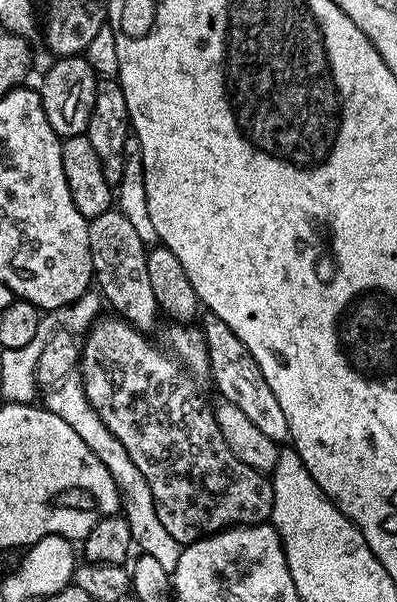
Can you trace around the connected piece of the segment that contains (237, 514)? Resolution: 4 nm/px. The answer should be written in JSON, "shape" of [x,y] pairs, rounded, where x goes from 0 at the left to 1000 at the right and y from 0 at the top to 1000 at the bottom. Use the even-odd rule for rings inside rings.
{"shape":[[[302,525],[282,527],[257,527],[252,532],[237,535],[212,556],[199,603],[199,633],[204,643],[214,646],[214,656],[229,671],[229,678],[239,678],[249,698],[259,698],[259,704],[270,704],[270,711],[300,731],[300,738],[310,738],[310,744],[320,744],[320,754],[330,757],[330,764],[340,764],[350,784],[360,784],[360,792],[370,797],[370,804],[380,811],[380,824],[390,831],[390,852],[398,854],[401,865],[411,869],[411,877],[421,877],[426,889],[463,910],[479,907],[486,900],[504,899],[506,894],[526,892],[529,887],[547,887],[557,880],[584,880],[589,874],[655,874],[675,869],[688,857],[685,799],[670,789],[655,787],[642,777],[622,777],[622,771],[612,771],[612,764],[602,764],[592,757],[592,751],[582,751],[582,744],[572,744],[572,738],[562,731],[562,718],[552,718],[552,704],[537,689],[537,674],[531,668],[516,663],[516,654],[506,650],[506,641],[496,636],[494,625],[486,623],[514,623],[526,611],[521,571],[516,570],[516,555],[511,550],[486,538],[428,540],[426,575],[456,593],[453,601],[441,590],[423,588],[416,581],[403,581],[375,563],[378,556],[373,553],[345,548],[327,535],[317,535]]]}

